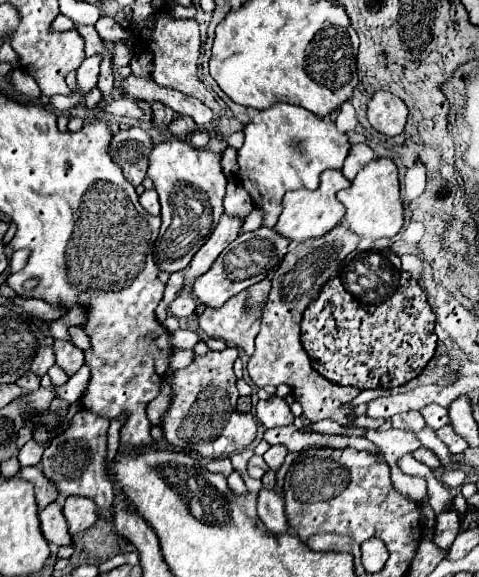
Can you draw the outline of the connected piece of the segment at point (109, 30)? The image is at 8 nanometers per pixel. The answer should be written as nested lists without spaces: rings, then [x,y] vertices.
[[[101,16],[101,18],[97,20],[95,28],[97,28],[99,36],[105,38],[105,40],[123,40],[123,38],[129,36],[129,32],[123,30],[111,16]]]

